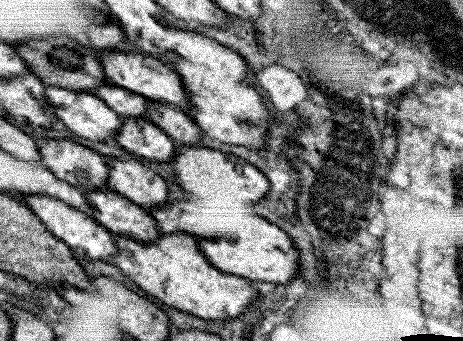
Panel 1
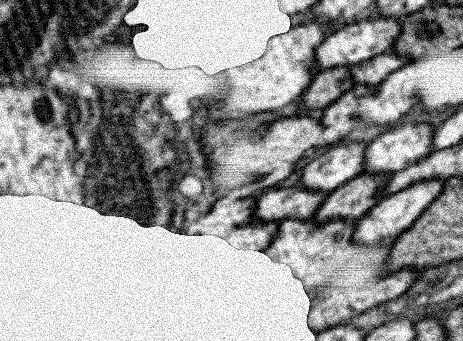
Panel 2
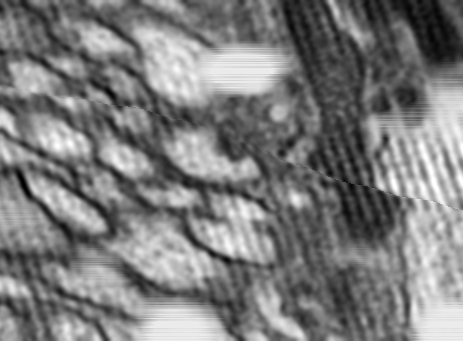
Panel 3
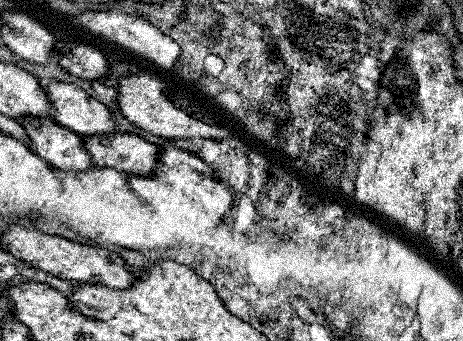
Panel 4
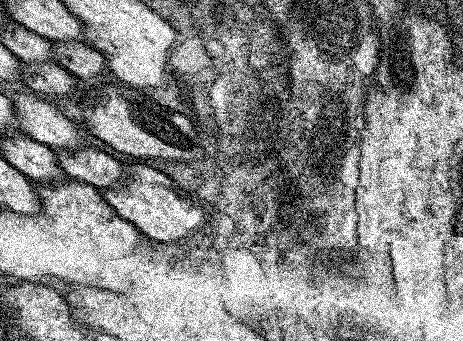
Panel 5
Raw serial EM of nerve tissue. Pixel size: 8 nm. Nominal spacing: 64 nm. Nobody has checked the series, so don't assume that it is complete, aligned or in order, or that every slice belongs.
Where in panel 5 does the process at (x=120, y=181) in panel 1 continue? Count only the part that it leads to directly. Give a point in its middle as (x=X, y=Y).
(x=40, y=120)

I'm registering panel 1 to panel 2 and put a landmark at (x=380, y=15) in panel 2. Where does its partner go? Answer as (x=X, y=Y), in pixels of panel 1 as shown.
(x=109, y=40)

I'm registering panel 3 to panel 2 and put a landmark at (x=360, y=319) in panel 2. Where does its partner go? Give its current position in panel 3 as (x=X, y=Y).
(x=107, y=316)

